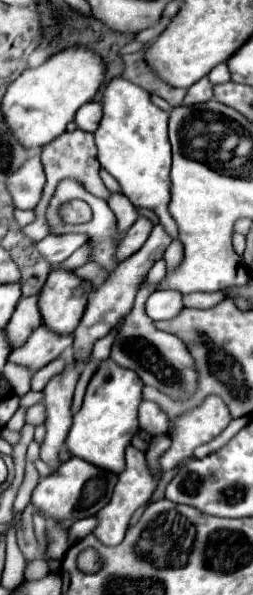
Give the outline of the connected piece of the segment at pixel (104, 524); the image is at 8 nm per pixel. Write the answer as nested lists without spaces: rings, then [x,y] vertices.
[[[132,444],[126,448],[126,470],[120,474],[116,486],[114,486],[114,494],[110,498],[110,502],[100,508],[96,512],[96,518],[98,518],[98,526],[92,530],[92,534],[106,546],[116,546],[124,540],[124,534],[126,534],[126,528],[128,528],[128,522],[132,518],[132,514],[140,508],[140,506],[146,506],[152,492],[156,490],[160,482],[160,476],[154,476],[152,470],[148,468],[148,460],[146,460],[146,454],[138,448],[134,448]]]

